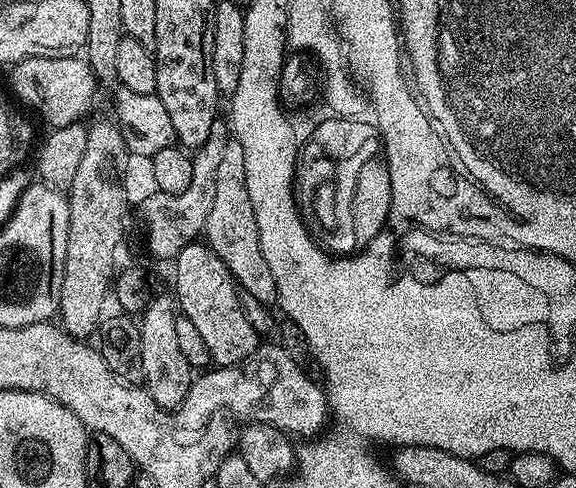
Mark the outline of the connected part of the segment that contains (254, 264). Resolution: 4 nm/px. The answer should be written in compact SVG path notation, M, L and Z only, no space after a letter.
M229 139L225 143L225 152L217 170L217 196L213 199L213 211L209 211L207 228L205 230L206 244L219 258L233 275L235 284L248 298L267 305L277 298L277 283L273 283L273 271L269 271L269 263L265 263L265 255L261 255L261 239L257 231L257 215L253 215L253 202L249 200L249 187L245 187L245 154L241 151L241 143Z

